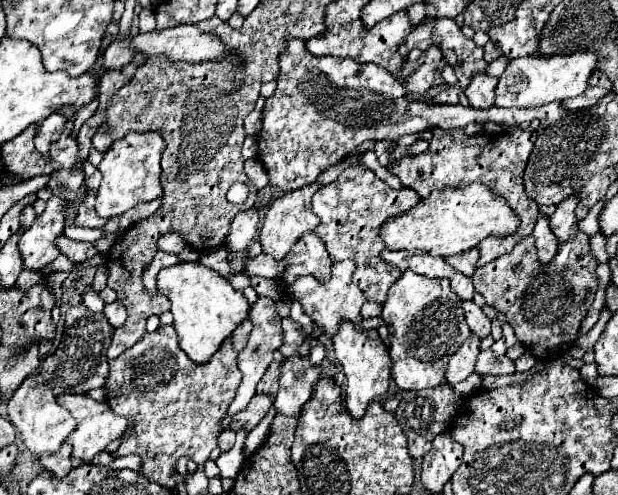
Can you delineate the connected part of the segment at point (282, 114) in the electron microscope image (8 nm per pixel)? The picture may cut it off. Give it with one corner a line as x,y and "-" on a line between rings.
294,39
290,47
286,47
280,55
280,75
276,79
276,91
272,97
266,99
262,109
262,131
258,135
258,155
268,173
270,187
278,193
296,191
312,181
330,165
336,165
344,155
352,155
358,145
364,141
376,139
396,139
400,135
420,133
432,127
440,129
464,129
468,123
496,123
506,127
524,127
534,119
540,119
540,125
552,125
562,115
560,103
550,103
534,109
476,109
476,107
462,107
462,105
438,105
430,101
410,101
406,99
406,91
398,79
394,79
386,69
374,63
356,63
352,59
340,57
314,57
304,47
304,41

